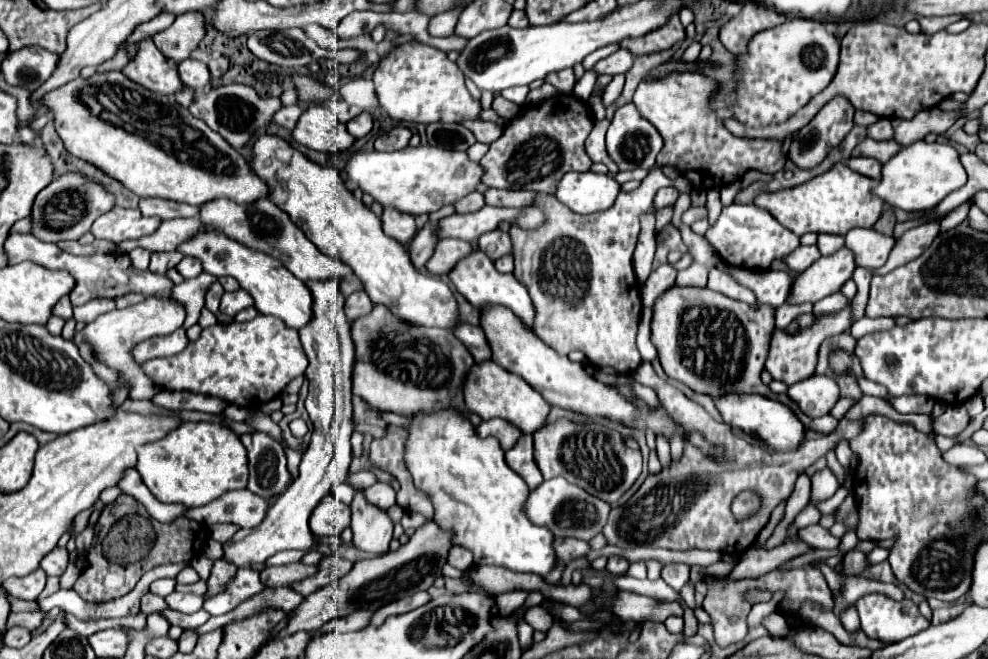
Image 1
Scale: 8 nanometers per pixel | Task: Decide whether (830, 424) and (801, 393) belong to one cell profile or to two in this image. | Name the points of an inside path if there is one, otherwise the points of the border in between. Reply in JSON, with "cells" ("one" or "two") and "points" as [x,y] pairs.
{"cells":"two","points":[[786,395],[791,400],[794,400],[809,418],[820,418],[830,413]]}

